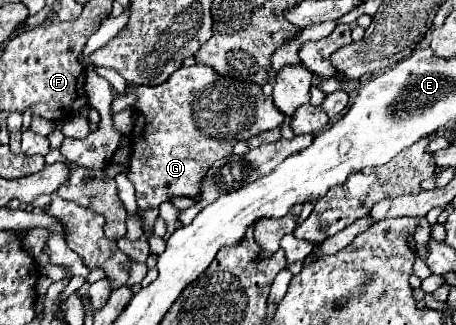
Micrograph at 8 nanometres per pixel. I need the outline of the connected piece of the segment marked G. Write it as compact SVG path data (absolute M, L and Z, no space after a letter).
M181 66L171 74L171 78L159 86L129 86L137 94L135 112L137 124L131 132L133 156L129 164L129 180L135 186L139 210L159 208L161 202L169 202L177 196L195 198L201 192L201 182L207 176L207 170L213 162L227 158L233 152L233 146L239 140L249 140L265 130L279 128L283 124L281 112L273 106L273 100L267 98L261 86L243 84L233 78L221 78L209 66Z

